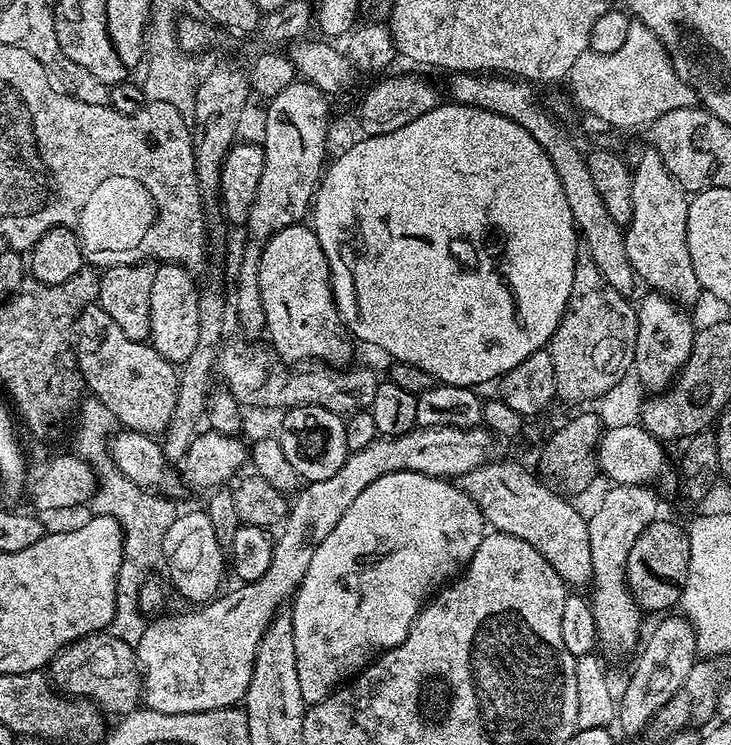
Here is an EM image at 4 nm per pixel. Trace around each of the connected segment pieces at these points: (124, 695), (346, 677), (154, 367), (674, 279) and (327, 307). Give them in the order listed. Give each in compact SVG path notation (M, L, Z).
M108 630L95 632L67 644L52 659L50 680L63 695L91 700L97 708L108 714L132 712L142 700L142 677L136 662L135 647L122 642L122 638L114 638Z
M395 472L370 482L370 486L366 486L366 490L362 490L362 494L354 498L354 503L348 507L346 514L342 514L338 526L334 526L334 530L330 530L330 534L326 534L326 538L322 538L322 542L314 550L314 558L310 558L310 570L306 570L306 578L302 578L300 587L297 588L290 604L294 622L294 654L298 654L298 686L302 689L305 705L311 706L322 702L331 692L336 691L345 682L351 681L381 652L397 648L408 637L410 626L416 621L416 615L422 611L425 604L429 603L433 593L445 587L457 573L468 567L484 535L486 535L484 515L480 513L476 503L451 479L417 472Z
M96 302L80 311L72 334L76 366L87 391L89 388L89 393L103 402L116 421L133 432L167 432L180 389L177 365L162 358L151 343L126 338L121 327Z
M647 150L637 158L632 168L634 186L634 214L626 225L624 241L626 255L637 277L644 280L653 292L670 297L681 306L689 306L702 296L698 274L694 274L694 262L690 262L690 246L686 242L686 218L689 197L666 170L662 154Z
M301 222L278 230L269 240L263 241L260 248L260 265L258 266L258 290L262 294L264 311L264 328L268 337L267 343L279 354L281 360L296 366L301 362L319 362L329 366L344 366L352 356L350 333L344 326L344 320L332 297L328 259L318 242L316 229Z

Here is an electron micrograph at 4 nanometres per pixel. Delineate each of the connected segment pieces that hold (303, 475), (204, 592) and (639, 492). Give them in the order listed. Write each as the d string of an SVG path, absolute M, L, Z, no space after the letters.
M322 406L290 408L283 416L278 439L290 466L294 466L297 477L304 482L322 482L322 478L338 474L342 462L349 454L346 446L345 417L330 410L322 410Z
M207 511L184 512L180 517L173 519L170 524L163 529L162 543L164 545L163 563L168 563L167 583L176 587L176 592L184 600L189 600L189 605L199 606L207 604L221 591L220 583L226 576L226 548L218 542L218 534L214 534L214 525L210 522Z
M618 484L609 487L609 492L600 500L593 516L589 515L586 526L590 530L590 556L592 558L592 582L590 585L590 603L594 622L596 623L596 638L601 649L605 648L612 656L624 656L627 652L635 653L641 643L640 616L642 609L636 604L632 592L628 588L626 578L626 562L630 558L630 550L634 542L638 542L638 534L646 530L653 520L657 519L660 500L656 497L656 488L646 484Z

